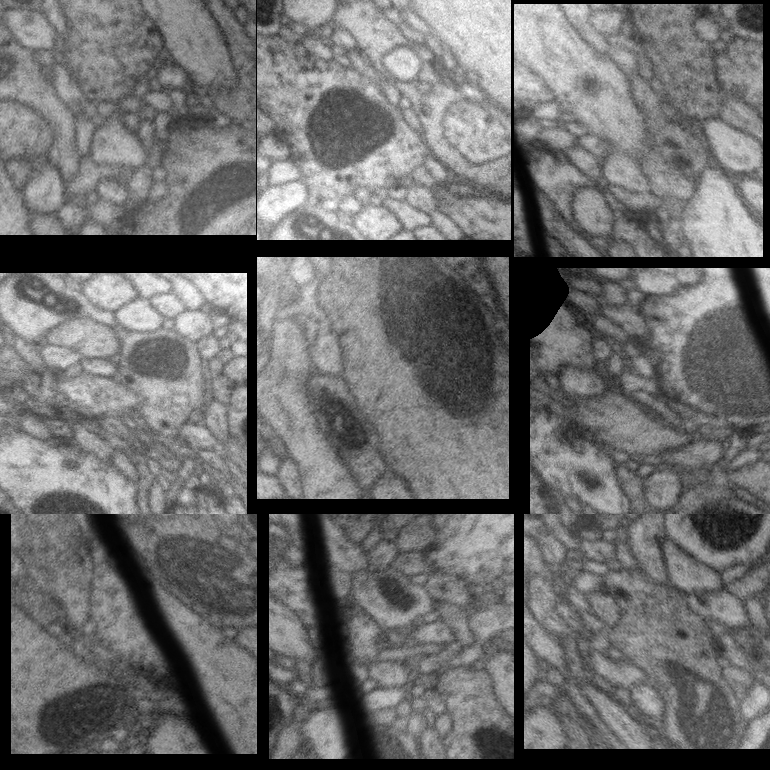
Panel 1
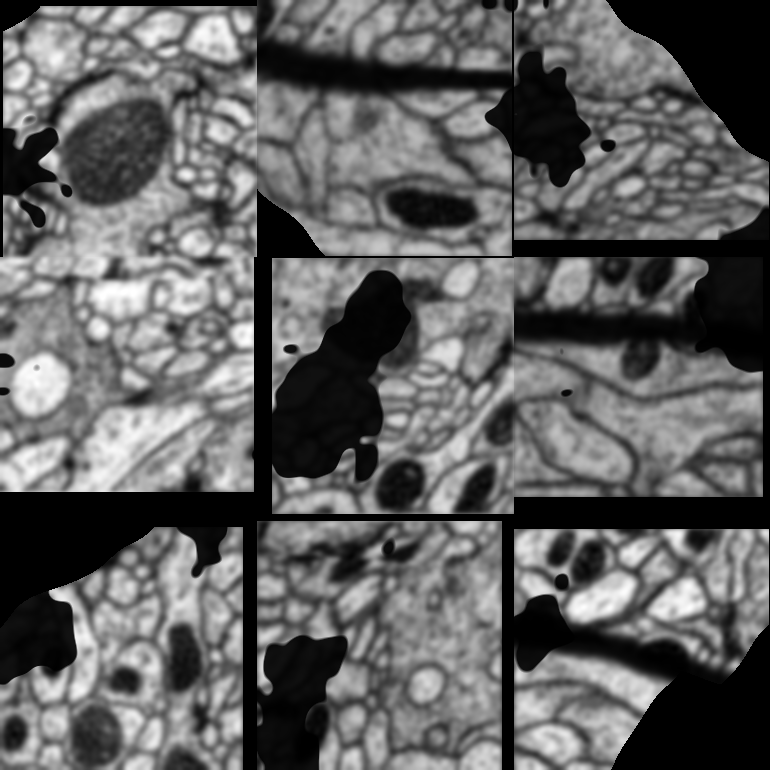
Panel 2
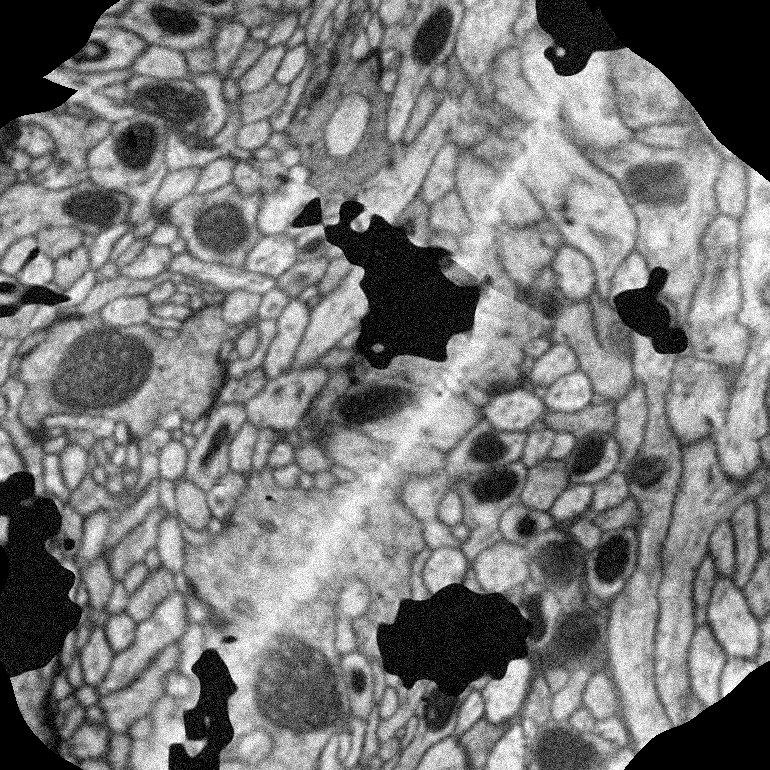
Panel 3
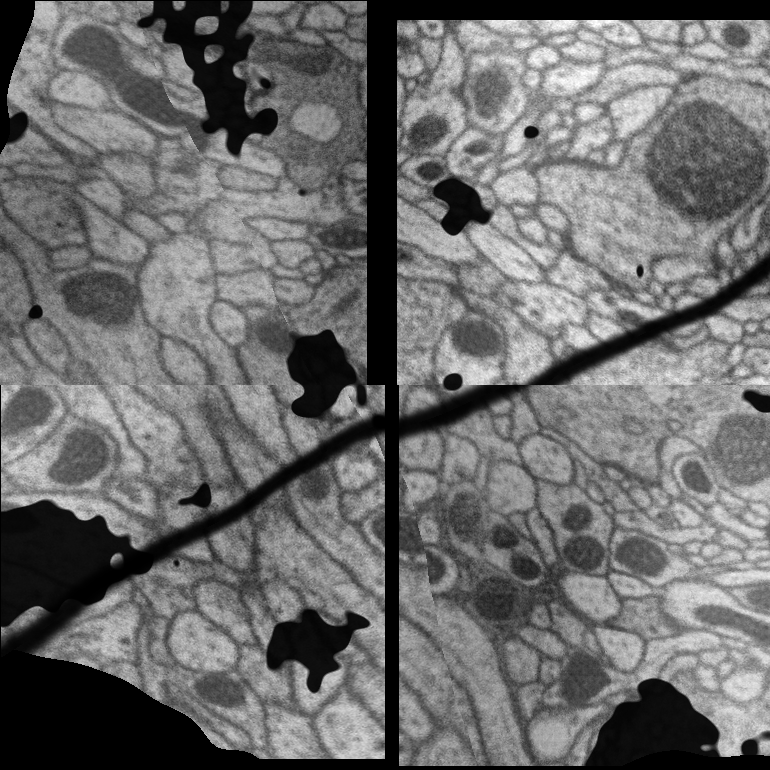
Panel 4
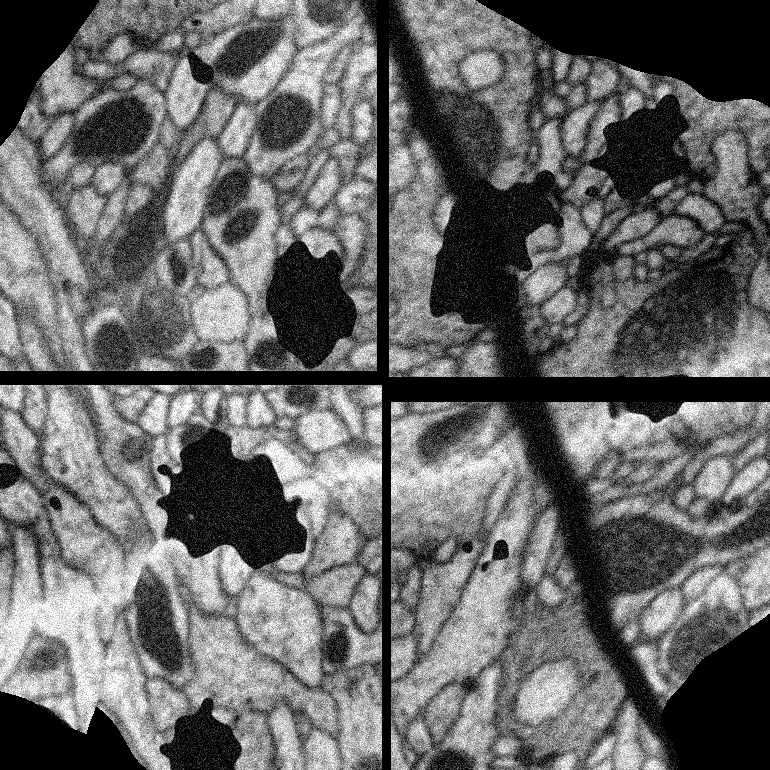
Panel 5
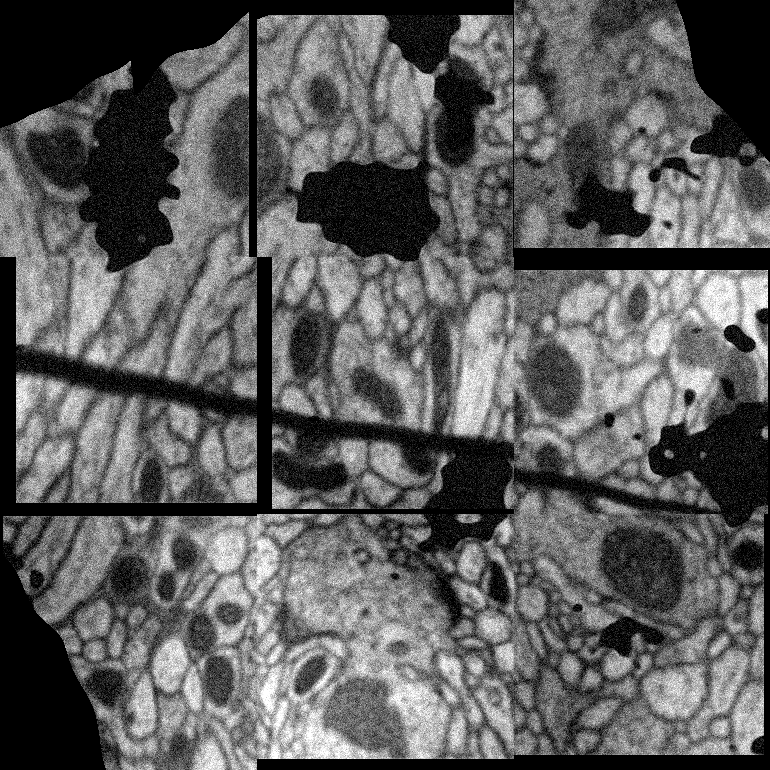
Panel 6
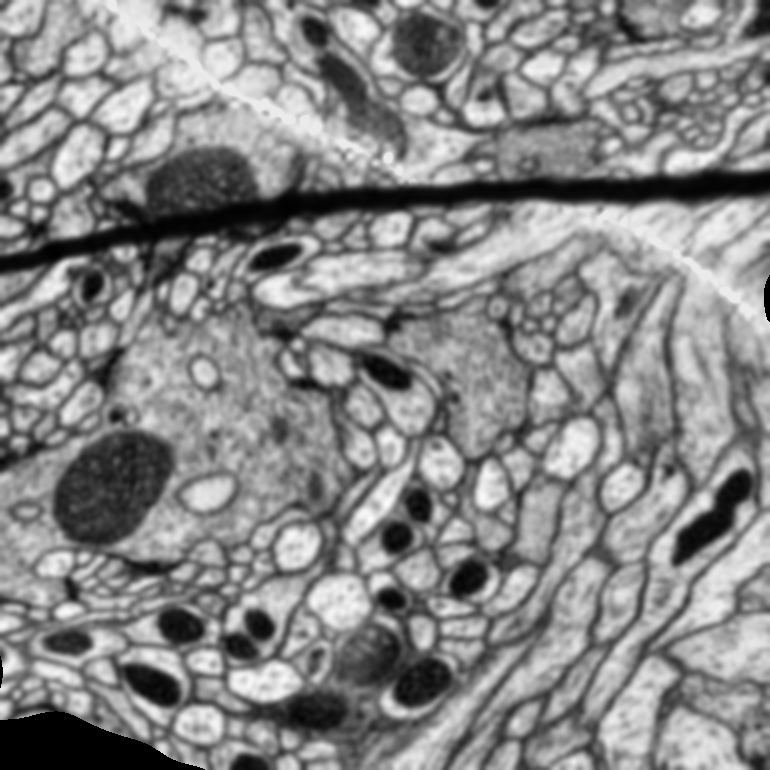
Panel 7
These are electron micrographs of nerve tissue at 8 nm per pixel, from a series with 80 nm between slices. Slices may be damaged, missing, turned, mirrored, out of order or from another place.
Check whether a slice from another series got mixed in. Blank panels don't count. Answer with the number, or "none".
1

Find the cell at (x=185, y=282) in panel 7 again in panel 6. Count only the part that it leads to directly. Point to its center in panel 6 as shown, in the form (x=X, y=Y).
(x=492, y=624)

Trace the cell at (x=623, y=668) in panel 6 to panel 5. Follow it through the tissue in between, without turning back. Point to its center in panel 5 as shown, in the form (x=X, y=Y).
(x=679, y=231)

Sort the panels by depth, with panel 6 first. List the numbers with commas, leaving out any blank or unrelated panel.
6, 4, 3, 2, 5, 7

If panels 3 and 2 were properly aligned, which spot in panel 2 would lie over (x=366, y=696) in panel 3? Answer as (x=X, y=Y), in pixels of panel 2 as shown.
(x=388, y=390)

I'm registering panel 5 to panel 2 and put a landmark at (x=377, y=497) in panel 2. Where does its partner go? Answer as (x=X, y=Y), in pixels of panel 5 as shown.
(x=272, y=150)

